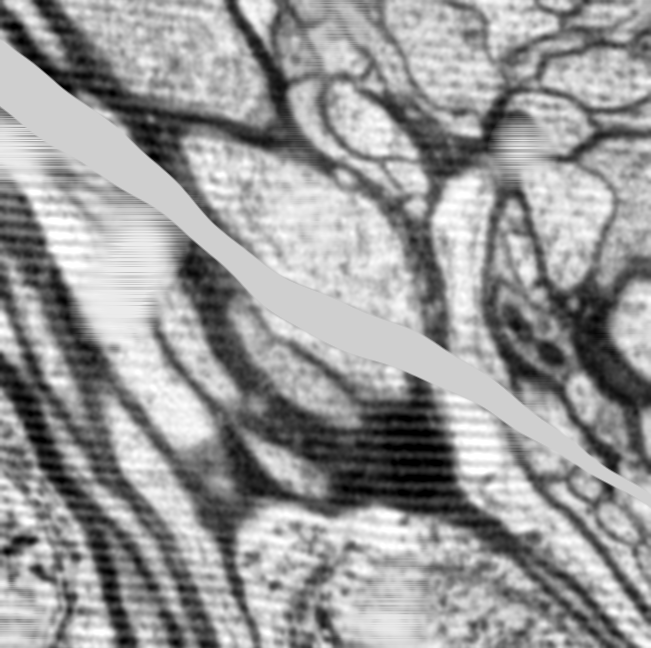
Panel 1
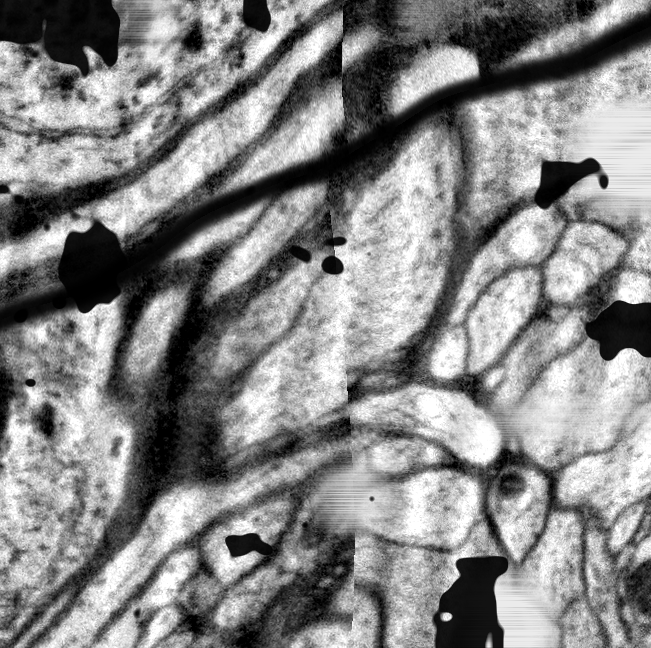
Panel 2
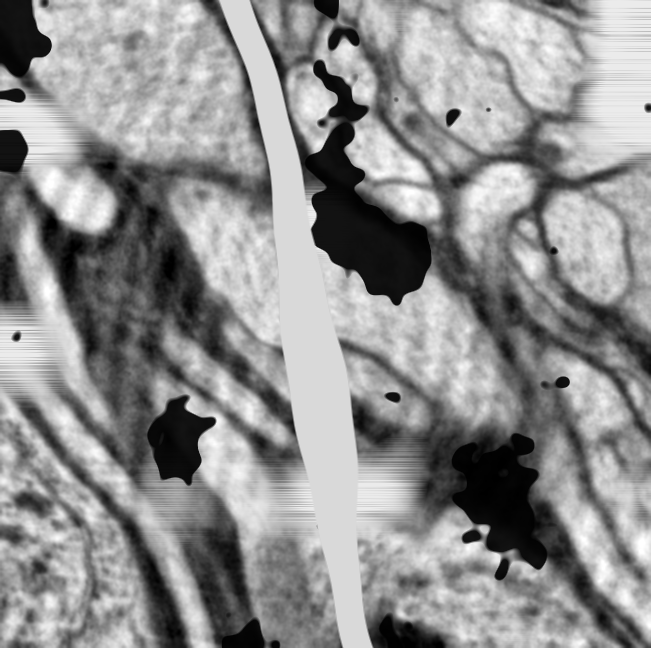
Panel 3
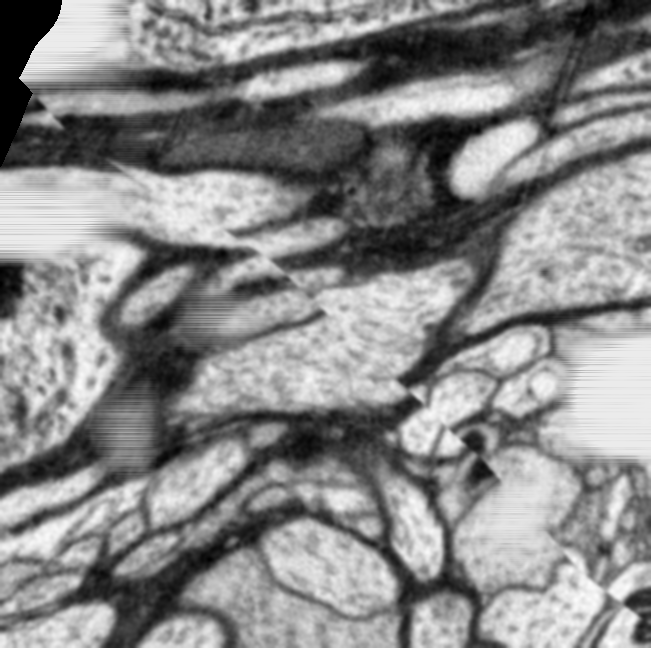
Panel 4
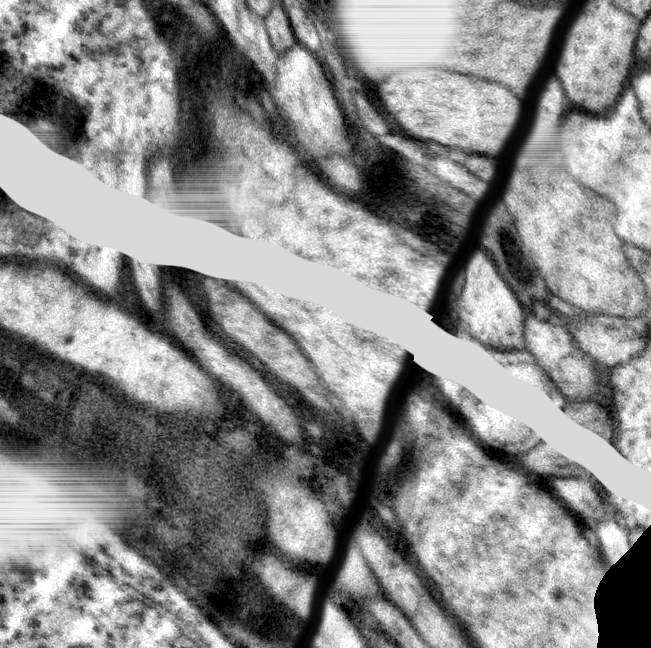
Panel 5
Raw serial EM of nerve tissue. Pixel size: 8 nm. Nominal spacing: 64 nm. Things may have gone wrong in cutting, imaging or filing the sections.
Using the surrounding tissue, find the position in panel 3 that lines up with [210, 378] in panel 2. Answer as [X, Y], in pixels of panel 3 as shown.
[430, 429]

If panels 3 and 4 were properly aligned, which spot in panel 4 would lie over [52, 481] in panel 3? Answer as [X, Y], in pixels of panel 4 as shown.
[271, 26]

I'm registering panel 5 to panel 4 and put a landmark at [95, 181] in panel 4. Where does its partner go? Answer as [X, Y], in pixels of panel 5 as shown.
[31, 329]

